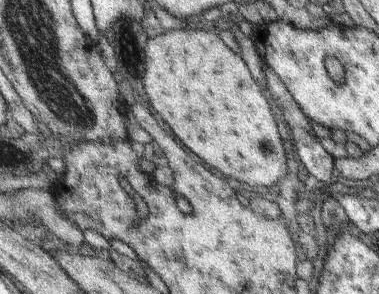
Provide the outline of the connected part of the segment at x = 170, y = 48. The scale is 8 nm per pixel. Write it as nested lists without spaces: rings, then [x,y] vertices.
[[[185,27],[179,31],[169,31],[165,35],[150,39],[146,53],[143,75],[145,97],[151,99],[155,111],[169,123],[175,135],[203,159],[203,162],[225,176],[253,187],[271,188],[287,175],[287,151],[273,109],[265,93],[261,91],[259,83],[251,75],[243,57],[229,49],[217,33]]]

